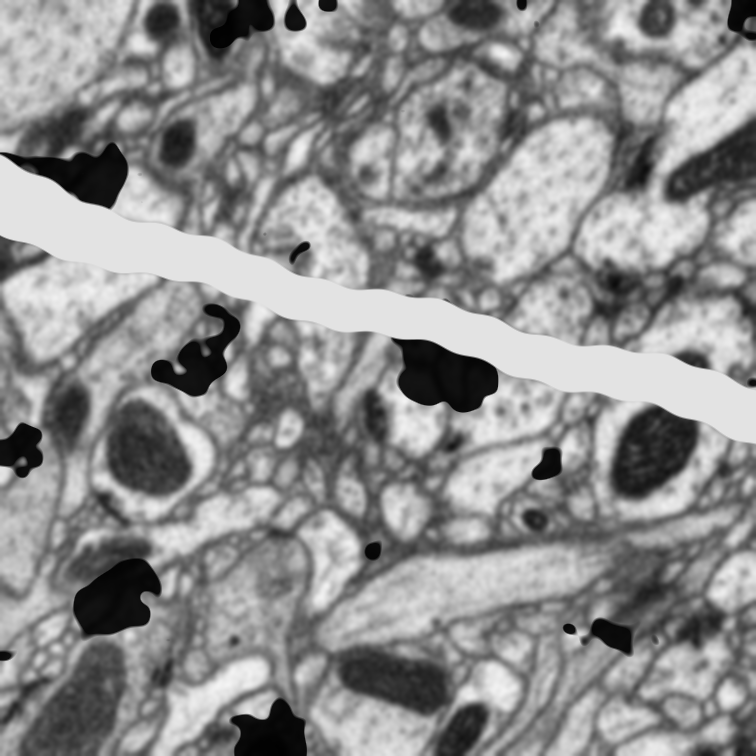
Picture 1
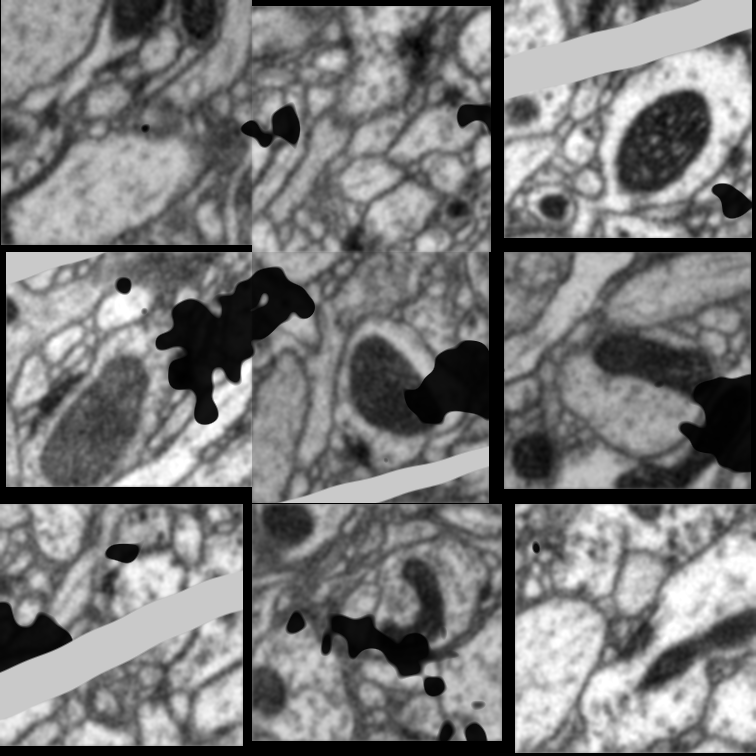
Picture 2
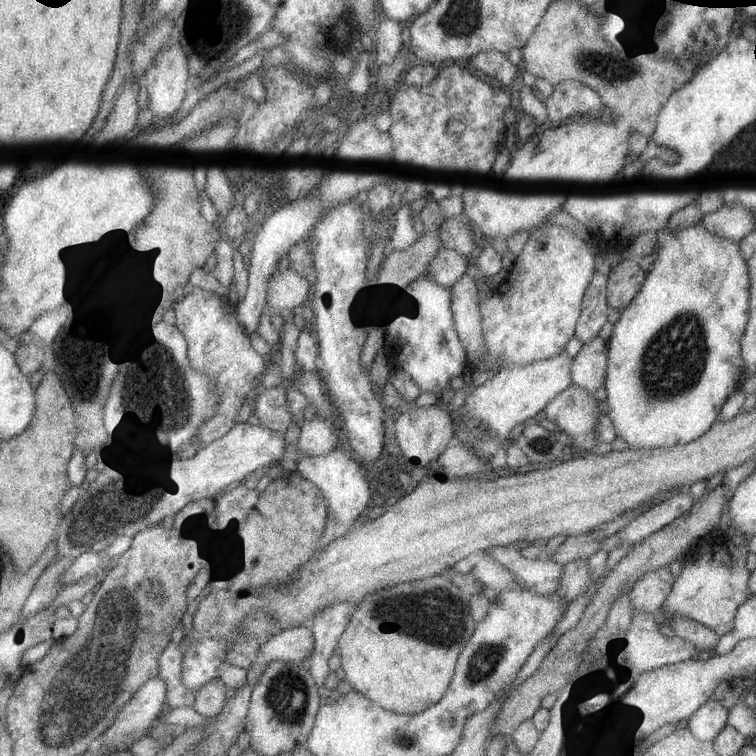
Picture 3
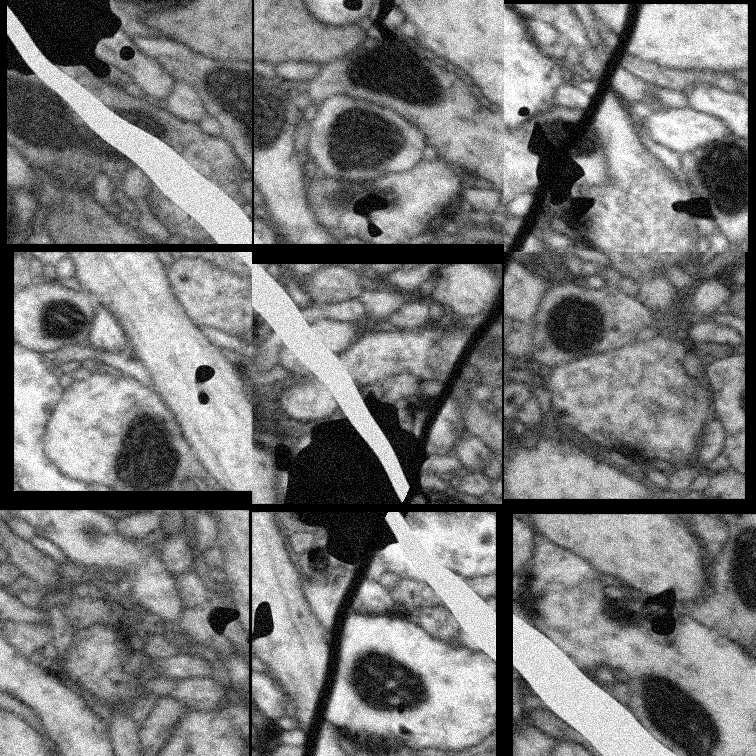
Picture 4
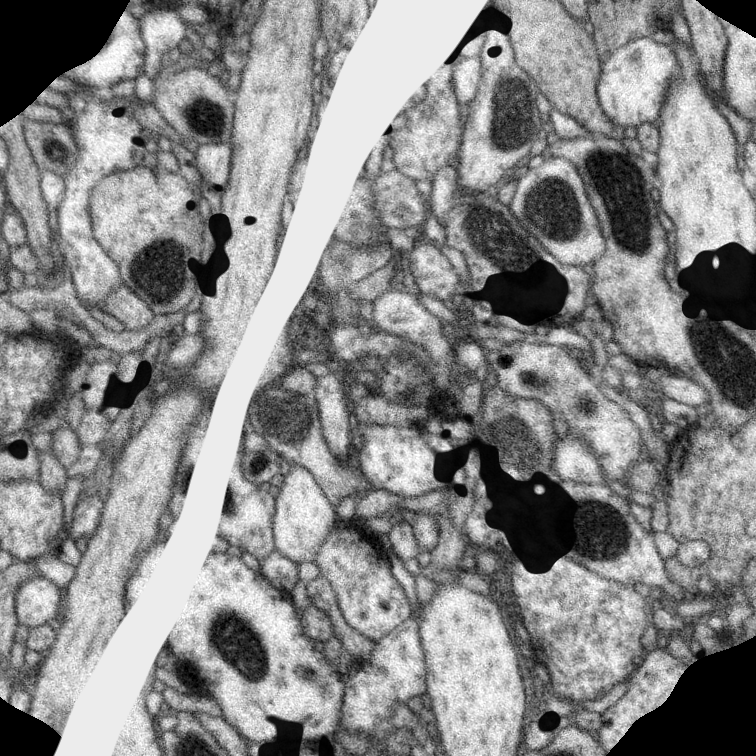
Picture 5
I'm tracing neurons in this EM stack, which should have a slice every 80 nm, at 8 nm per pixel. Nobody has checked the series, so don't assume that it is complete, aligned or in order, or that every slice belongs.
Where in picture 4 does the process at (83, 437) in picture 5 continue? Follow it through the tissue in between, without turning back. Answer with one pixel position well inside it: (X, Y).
(200, 624)

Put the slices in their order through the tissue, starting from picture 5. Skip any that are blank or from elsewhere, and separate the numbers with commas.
5, 4, 3, 1, 2

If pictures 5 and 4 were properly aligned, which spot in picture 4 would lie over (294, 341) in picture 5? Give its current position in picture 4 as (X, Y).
(257, 448)

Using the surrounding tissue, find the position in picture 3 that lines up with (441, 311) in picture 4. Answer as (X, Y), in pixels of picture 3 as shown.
(307, 316)

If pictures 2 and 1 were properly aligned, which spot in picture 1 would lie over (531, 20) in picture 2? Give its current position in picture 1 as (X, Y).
(546, 321)

